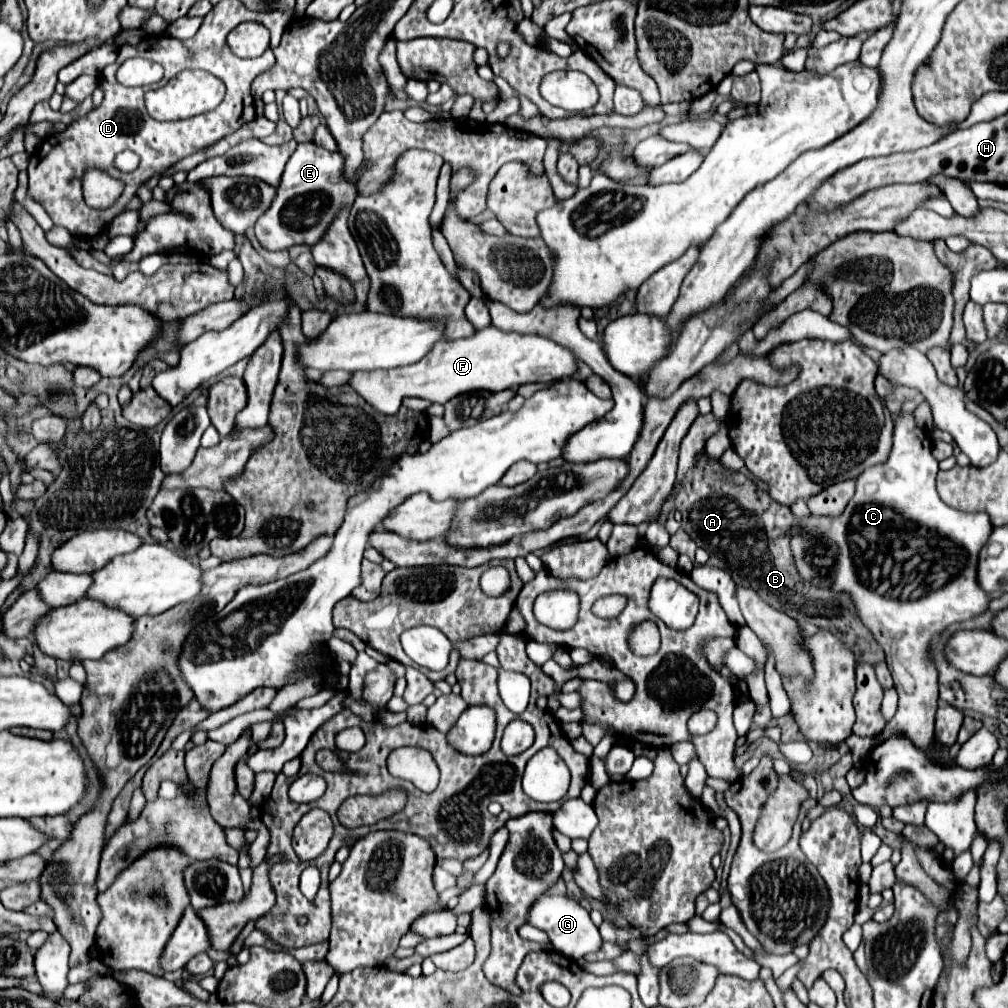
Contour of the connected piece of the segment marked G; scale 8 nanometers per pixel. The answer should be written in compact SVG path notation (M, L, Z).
M543 893L529 909L529 917L527 923L545 931L549 941L553 943L555 951L569 957L569 959L581 959L587 953L593 953L601 947L603 939L599 935L599 929L593 925L593 921L589 919L589 913L573 899L569 899L567 895L549 895Z

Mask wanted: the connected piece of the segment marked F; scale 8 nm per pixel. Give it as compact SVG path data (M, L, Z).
M489 325L475 331L475 335L467 339L437 343L427 353L427 357L423 357L415 365L389 371L357 371L353 373L349 385L379 413L395 415L405 397L421 397L429 399L431 403L447 403L455 395L467 391L503 391L509 387L519 387L523 383L549 383L573 377L575 371L577 355L567 347L537 333L501 331Z

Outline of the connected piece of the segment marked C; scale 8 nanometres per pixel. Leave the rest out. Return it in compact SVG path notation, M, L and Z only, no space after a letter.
M899 411L895 415L893 451L887 463L873 469L865 469L855 479L855 495L845 507L843 515L833 521L833 537L841 541L861 537L863 547L827 547L827 525L813 525L813 517L805 519L791 531L791 547L797 563L797 571L813 585L829 587L833 591L847 591L859 611L861 621L873 637L881 643L887 655L887 665L899 693L899 707L895 717L887 723L883 733L901 729L915 747L925 751L933 735L933 721L937 709L937 669L931 657L931 641L941 635L949 625L957 621L973 619L989 609L991 597L981 589L977 581L977 559L985 547L993 525L987 513L961 513L945 505L935 489L939 461L931 455L931 435L915 425L913 413Z

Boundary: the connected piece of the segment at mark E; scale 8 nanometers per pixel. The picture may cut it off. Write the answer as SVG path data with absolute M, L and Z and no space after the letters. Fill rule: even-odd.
M299 143L285 165L273 205L257 221L255 233L259 243L269 251L279 251L293 245L315 245L321 241L329 225L343 211L351 209L357 197L357 175L369 169L369 165L369 161L363 161L353 177L347 177L345 157L341 153L331 153L315 143Z

